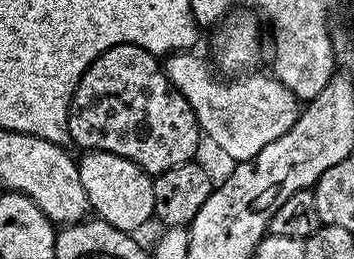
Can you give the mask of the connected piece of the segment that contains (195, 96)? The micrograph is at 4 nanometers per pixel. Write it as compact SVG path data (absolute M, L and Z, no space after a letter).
M194 51L169 54L164 61L166 78L176 87L176 91L180 91L180 95L184 95L196 115L199 130L210 136L211 143L220 152L227 153L234 163L253 162L262 148L284 135L296 123L300 112L298 98L273 75L261 77L258 71L230 80L214 77L211 62L196 54Z

